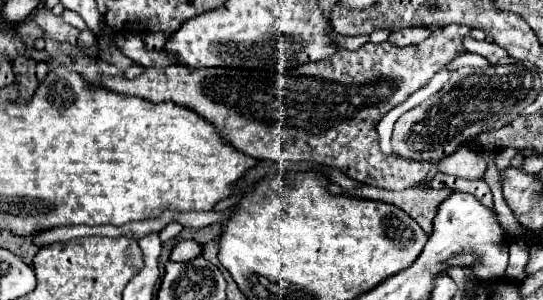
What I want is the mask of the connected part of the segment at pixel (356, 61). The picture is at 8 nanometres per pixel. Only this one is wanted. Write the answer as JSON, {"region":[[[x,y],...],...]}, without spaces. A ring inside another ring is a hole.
{"region":[[[445,26],[431,32],[431,36],[421,44],[411,44],[405,48],[393,46],[389,42],[381,44],[363,44],[359,50],[351,52],[341,46],[333,46],[335,52],[321,62],[301,64],[285,74],[277,74],[269,78],[267,70],[233,70],[233,68],[201,68],[201,70],[185,70],[185,66],[169,66],[169,68],[145,68],[141,76],[135,80],[127,78],[105,78],[103,88],[109,88],[119,94],[137,96],[149,102],[177,102],[209,120],[223,142],[231,144],[239,152],[253,158],[271,158],[277,162],[317,162],[331,168],[339,168],[349,178],[385,188],[385,190],[403,190],[409,186],[417,186],[427,176],[425,162],[411,162],[399,156],[381,154],[375,138],[375,124],[387,114],[393,106],[409,98],[415,90],[425,86],[435,72],[449,66],[451,60],[465,54],[463,38],[467,36],[467,26]]]}

